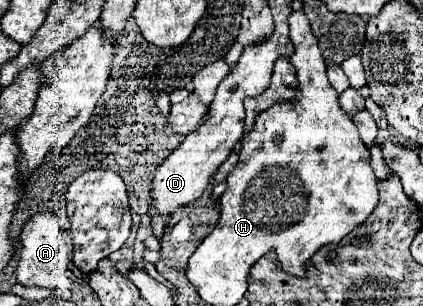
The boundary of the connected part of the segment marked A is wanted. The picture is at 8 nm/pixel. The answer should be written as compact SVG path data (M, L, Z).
M36 213L34 217L28 219L28 223L24 225L22 233L20 233L20 261L16 267L16 277L18 283L26 285L26 287L46 287L46 289L66 289L74 277L70 263L72 263L72 233L70 233L70 223L68 216L56 215L56 213Z

